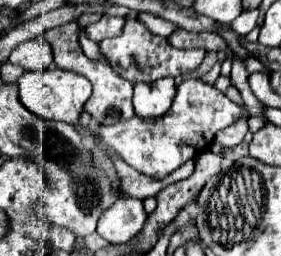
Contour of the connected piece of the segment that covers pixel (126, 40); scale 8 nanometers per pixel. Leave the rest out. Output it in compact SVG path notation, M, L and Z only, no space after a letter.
M126 20L126 26L120 36L102 40L98 44L102 54L108 56L110 66L114 68L116 74L130 82L152 82L164 76L180 76L180 74L190 74L196 70L204 58L204 50L178 50L168 44L166 38L154 36L142 22L138 20Z

